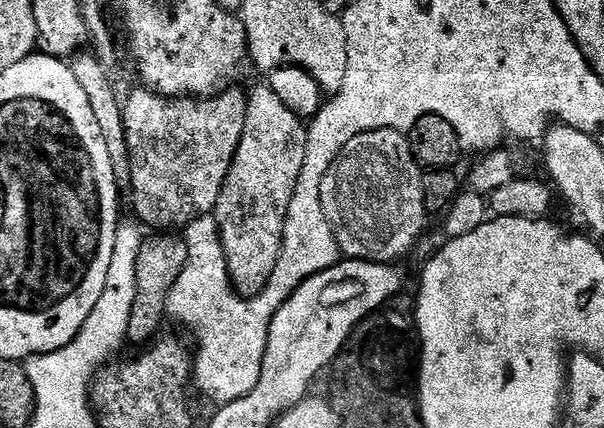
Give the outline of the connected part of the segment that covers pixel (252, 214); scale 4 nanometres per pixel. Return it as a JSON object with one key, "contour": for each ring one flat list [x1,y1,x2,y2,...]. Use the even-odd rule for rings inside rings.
{"contour":[[261,86,249,91,247,98,242,142,238,142,214,215,232,286,240,296,251,298,263,292,280,261,290,202,308,153,308,130,272,88]]}

